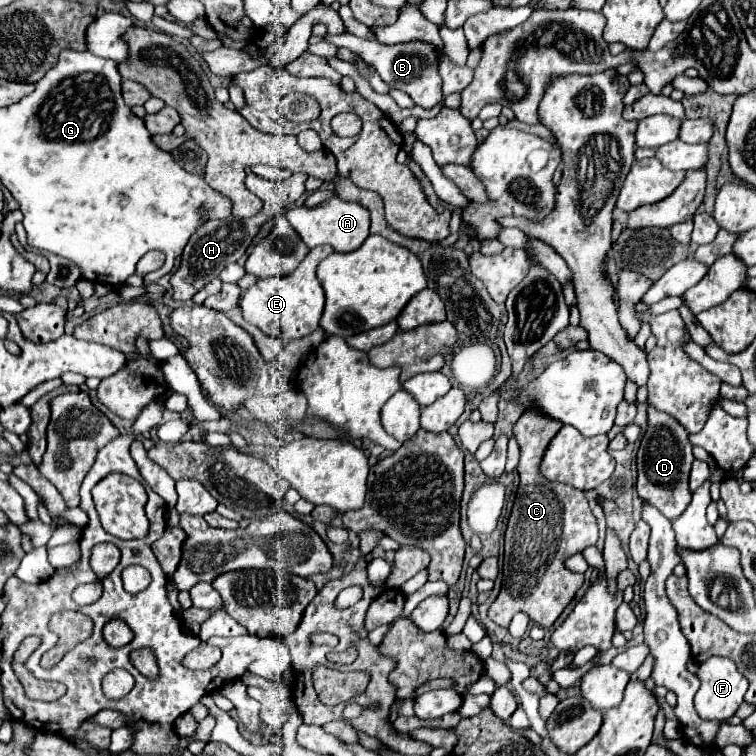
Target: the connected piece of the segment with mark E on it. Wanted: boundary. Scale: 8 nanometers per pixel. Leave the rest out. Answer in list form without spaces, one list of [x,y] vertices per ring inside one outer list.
[[[319,245],[307,253],[307,257],[291,275],[257,279],[257,283],[251,285],[241,297],[241,311],[245,321],[259,327],[269,337],[279,337],[283,343],[311,335],[319,327],[323,313],[323,287],[315,277],[315,269],[319,261],[331,253],[333,249],[329,245]]]

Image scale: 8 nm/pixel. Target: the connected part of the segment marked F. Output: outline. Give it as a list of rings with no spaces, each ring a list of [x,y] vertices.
[[[709,657],[701,663],[697,677],[701,687],[695,695],[695,709],[701,719],[725,721],[735,715],[747,693],[747,679],[729,657]]]

